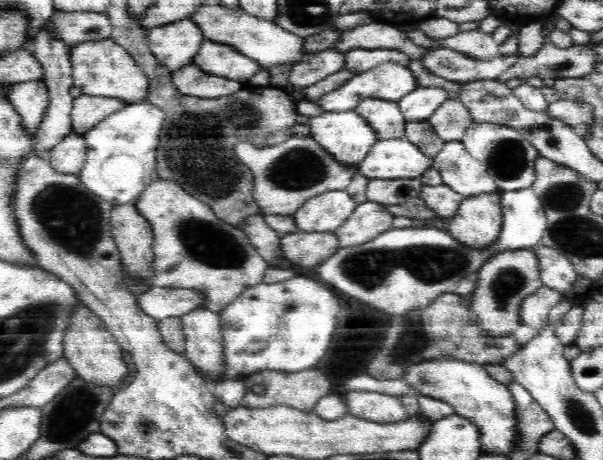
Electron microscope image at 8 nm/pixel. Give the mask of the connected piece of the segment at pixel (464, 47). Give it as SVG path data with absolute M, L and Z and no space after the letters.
M478 29L470 30L470 32L458 32L458 34L444 39L434 39L432 45L435 48L457 50L480 61L492 61L494 57L500 55L499 42L494 40L491 33L484 33Z

